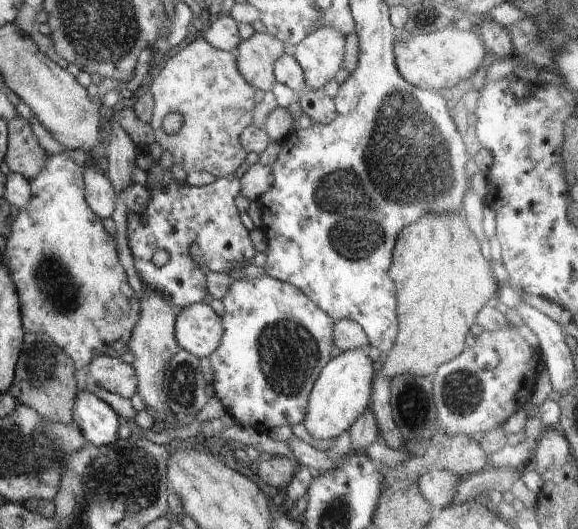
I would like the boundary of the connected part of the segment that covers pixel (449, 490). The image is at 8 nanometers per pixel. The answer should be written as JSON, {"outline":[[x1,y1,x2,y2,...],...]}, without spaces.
{"outline":[[430,470,418,479,422,497,434,507,445,508,452,504,458,493,460,477,448,470]]}

